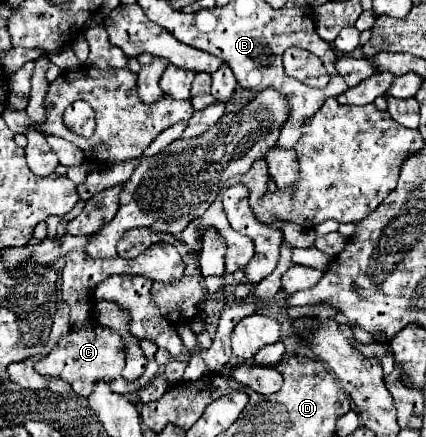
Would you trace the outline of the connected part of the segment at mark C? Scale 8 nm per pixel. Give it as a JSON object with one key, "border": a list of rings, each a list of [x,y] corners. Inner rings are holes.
{"border":[[[91,320],[91,322],[87,324],[87,328],[71,330],[71,334],[63,336],[63,338],[57,342],[57,346],[55,346],[43,360],[39,360],[39,362],[35,364],[35,370],[37,370],[39,374],[59,376],[59,378],[67,380],[67,382],[73,386],[75,394],[79,394],[79,396],[89,396],[99,380],[103,380],[105,384],[109,384],[111,390],[117,392],[117,394],[137,392],[139,388],[143,388],[145,384],[149,384],[149,382],[153,380],[153,376],[157,374],[157,368],[159,368],[159,366],[155,364],[155,360],[153,360],[153,356],[155,356],[155,352],[157,352],[157,344],[151,342],[151,340],[139,340],[139,344],[141,344],[141,350],[143,350],[143,354],[145,354],[145,358],[147,358],[147,366],[145,366],[145,372],[143,372],[137,380],[133,380],[133,382],[125,380],[125,378],[121,376],[123,366],[125,366],[125,352],[123,352],[123,342],[121,342],[119,334],[115,334],[113,330],[101,328],[95,320]]]}

